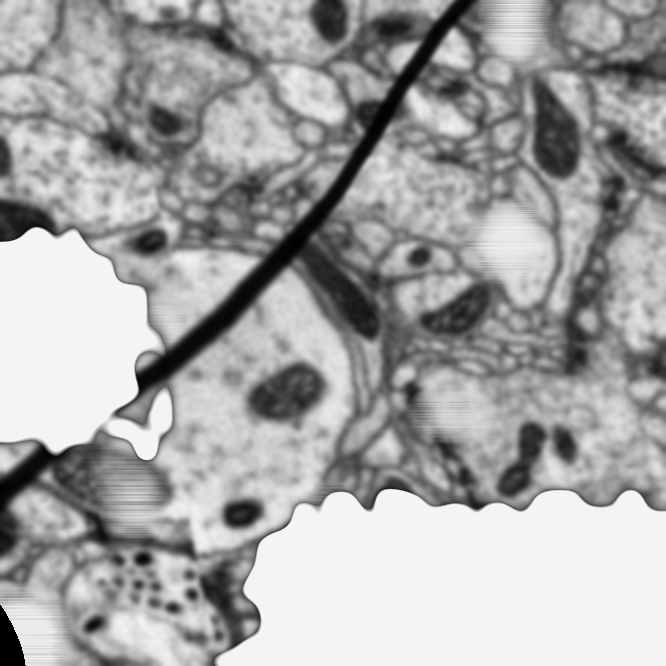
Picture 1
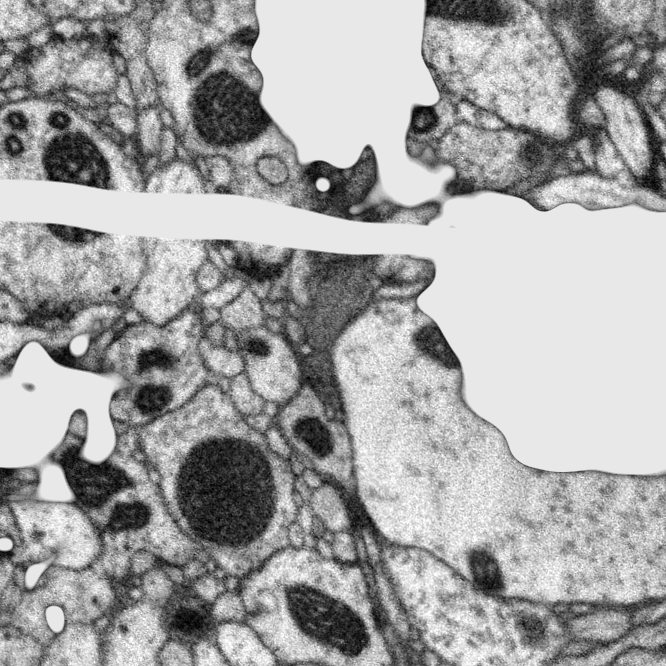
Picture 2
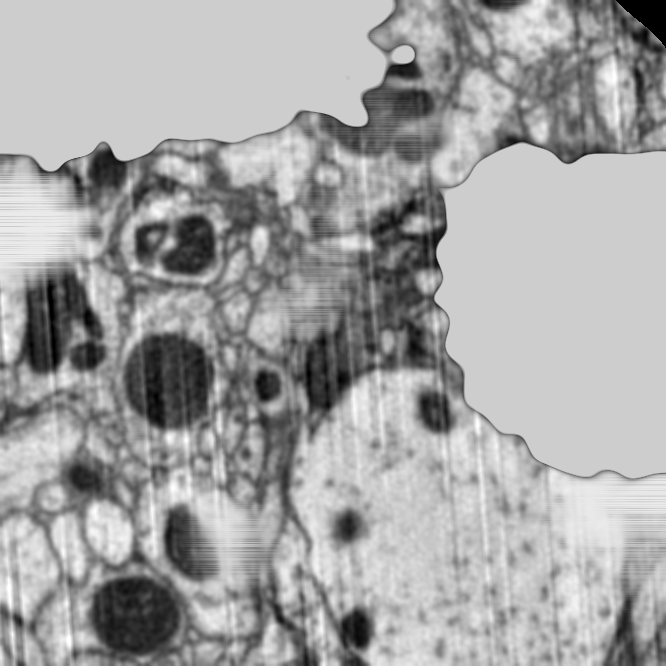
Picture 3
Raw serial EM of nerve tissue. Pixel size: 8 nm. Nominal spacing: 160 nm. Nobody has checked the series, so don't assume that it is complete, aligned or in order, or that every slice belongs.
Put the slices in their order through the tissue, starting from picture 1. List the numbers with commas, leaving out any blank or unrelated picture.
1, 2, 3

